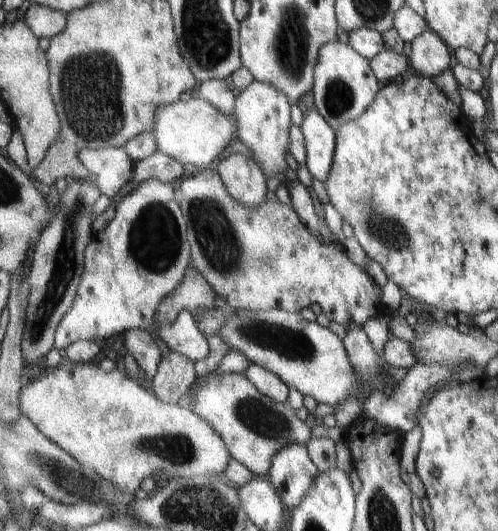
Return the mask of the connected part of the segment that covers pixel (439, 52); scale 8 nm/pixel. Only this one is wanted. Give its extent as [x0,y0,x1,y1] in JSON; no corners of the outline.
[409,28,449,79]

